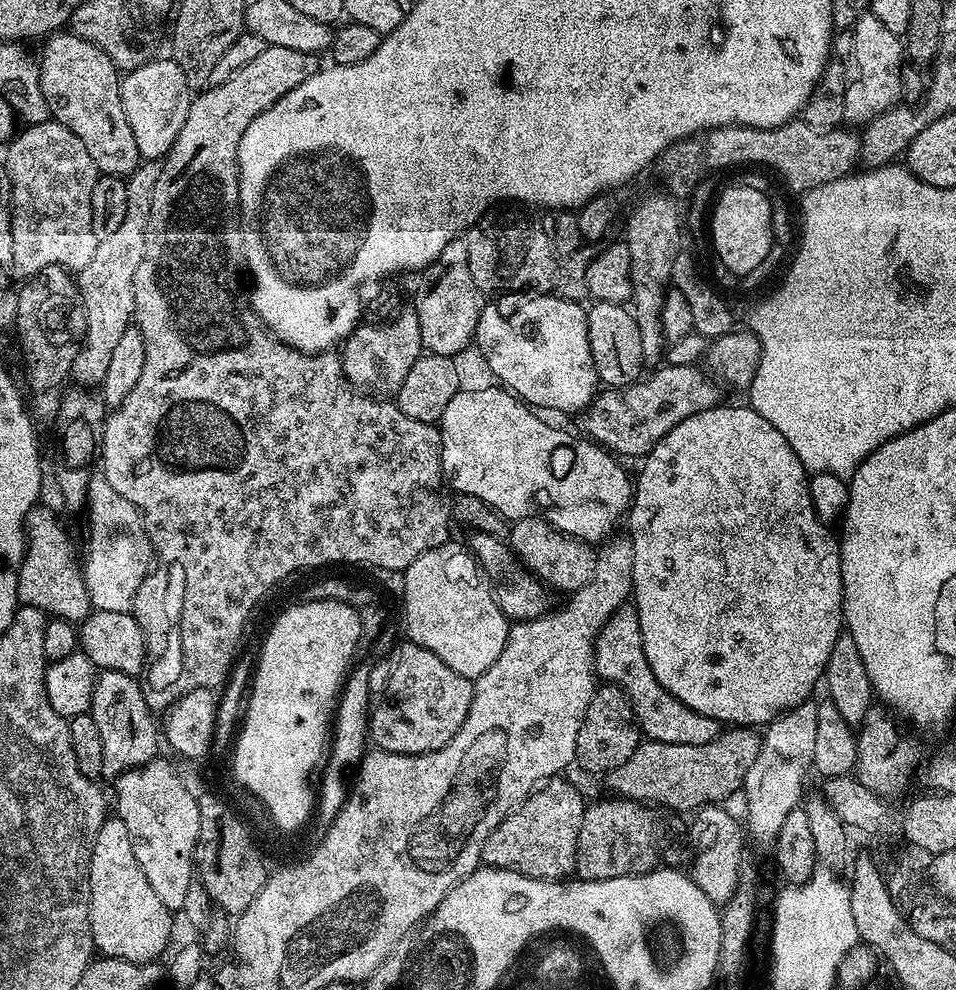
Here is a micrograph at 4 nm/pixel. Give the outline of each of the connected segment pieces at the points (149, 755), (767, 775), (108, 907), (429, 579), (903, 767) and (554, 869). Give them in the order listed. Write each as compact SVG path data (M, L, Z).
M101 671L96 678L90 715L94 718L94 722L98 722L98 734L102 734L105 777L115 778L123 772L141 768L142 765L157 759L158 720L148 707L145 689L137 677L127 676L121 672Z
M805 702L794 706L790 711L783 712L777 720L763 729L760 737L760 749L758 758L754 758L754 766L746 770L742 797L744 804L748 807L748 824L746 820L746 832L749 837L752 836L761 844L762 847L771 849L774 841L778 838L778 830L782 830L790 810L801 807L802 801L806 795L804 789L804 775L813 771L812 759L814 758L814 741L818 727L818 710L816 704Z
M118 818L105 820L102 830L98 830L90 858L90 894L92 942L101 957L151 964L167 953L173 913L162 906L158 894L146 882L146 874L142 874L142 866L134 858L130 830Z
M439 544L437 548L426 550L426 554L414 558L412 565L403 569L404 632L411 643L426 646L430 654L438 654L438 658L442 658L454 674L462 674L467 680L475 682L479 676L486 674L486 670L490 670L490 666L494 666L494 662L498 662L498 654L502 654L502 646L506 646L510 621L502 614L484 569L471 551L460 544Z
M873 706L856 732L854 775L862 782L862 786L866 786L866 790L889 802L899 801L899 796L909 795L907 792L912 784L912 767L921 763L919 742L907 736L896 723L897 717L887 707Z
M553 778L537 787L486 838L481 861L487 867L517 872L539 880L564 880L576 871L578 834L586 799L565 778Z

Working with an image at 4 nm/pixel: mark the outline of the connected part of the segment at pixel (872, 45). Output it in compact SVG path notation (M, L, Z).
M862 14L850 29L852 35L852 64L847 65L846 110L844 119L849 125L863 126L878 114L901 103L902 74L906 67L906 48L901 37L890 34L878 18Z

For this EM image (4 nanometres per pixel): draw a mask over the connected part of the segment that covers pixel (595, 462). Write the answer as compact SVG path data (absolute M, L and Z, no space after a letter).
M465 387L463 390L456 392L454 398L450 398L450 403L446 405L446 410L440 415L438 421L440 429L440 461L442 462L442 470L450 481L451 491L453 488L453 493L470 494L474 498L482 498L482 502L489 504L499 516L504 517L509 522L515 522L527 516L539 516L540 519L545 520L550 526L554 526L558 531L564 532L568 536L573 536L576 540L583 540L593 546L607 540L609 536L617 531L616 523L619 520L621 523L622 517L627 513L634 495L633 477L631 475L628 477L627 470L620 465L623 463L613 453L609 452L607 448L602 448L599 444L587 438L581 438L579 435L576 435L577 437L571 436L570 433L563 432L562 429L555 428L552 424L547 424L542 417L535 416L535 414L540 414L533 411L519 396L505 390L503 387L495 387Z

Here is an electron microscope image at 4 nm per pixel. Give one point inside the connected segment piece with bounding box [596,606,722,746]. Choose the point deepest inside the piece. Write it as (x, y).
(620, 659)

